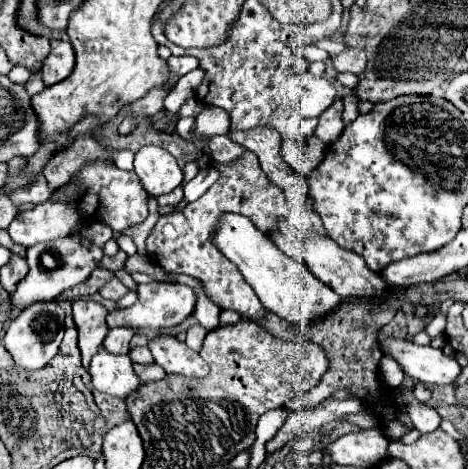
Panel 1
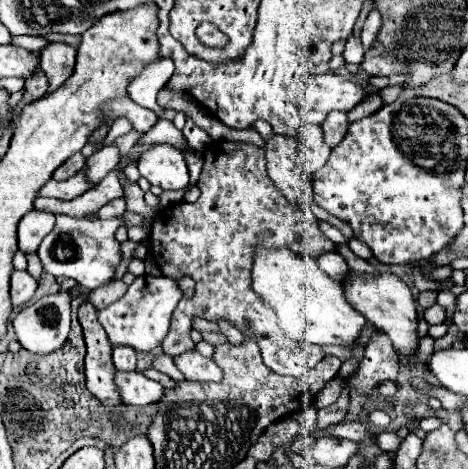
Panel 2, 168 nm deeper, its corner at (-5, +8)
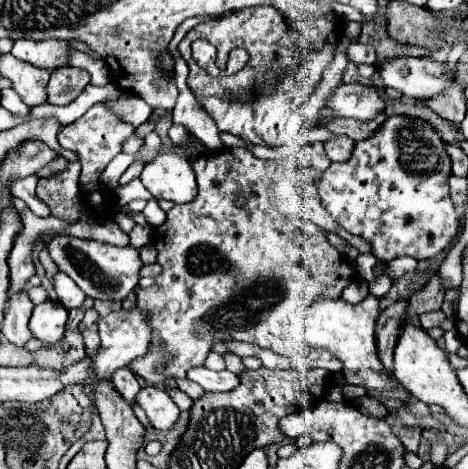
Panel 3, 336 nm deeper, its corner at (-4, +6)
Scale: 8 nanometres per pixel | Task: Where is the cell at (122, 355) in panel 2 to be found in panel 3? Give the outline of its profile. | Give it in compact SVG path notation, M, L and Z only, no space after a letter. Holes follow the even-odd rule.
M119 368L115 370L115 376L111 376L111 384L115 386L115 390L127 400L127 402L135 402L135 396L139 392L139 382L135 378L135 374L131 374L131 370L127 368Z

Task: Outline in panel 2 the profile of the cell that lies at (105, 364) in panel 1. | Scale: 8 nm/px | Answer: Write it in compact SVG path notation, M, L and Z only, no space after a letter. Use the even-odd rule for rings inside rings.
M116 372L116 384L122 392L122 400L132 406L156 404L164 396L164 388L140 372Z

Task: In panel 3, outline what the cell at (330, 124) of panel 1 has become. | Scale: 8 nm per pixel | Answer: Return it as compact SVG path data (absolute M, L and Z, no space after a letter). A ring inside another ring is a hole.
M337 134L337 136L333 136L331 140L325 142L325 152L331 158L331 162L343 162L343 160L347 160L351 156L353 144L355 142L349 136Z

